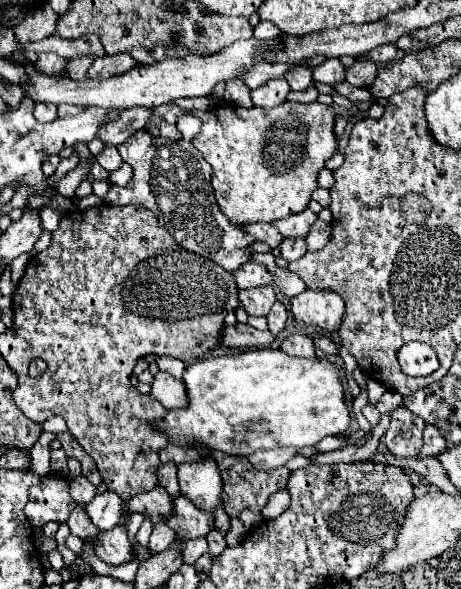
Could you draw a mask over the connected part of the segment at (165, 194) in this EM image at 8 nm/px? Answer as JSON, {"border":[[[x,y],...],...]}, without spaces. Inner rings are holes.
{"border":[[[140,129],[130,135],[118,151],[124,163],[134,169],[134,177],[126,187],[110,187],[104,197],[106,205],[134,203],[148,207],[158,217],[158,223],[176,237],[180,247],[216,261],[226,271],[236,271],[252,259],[254,251],[250,251],[250,245],[254,243],[254,237],[226,221],[220,213],[212,193],[212,167],[188,139],[168,141]]]}

